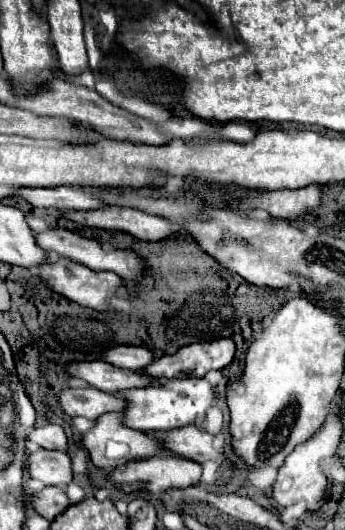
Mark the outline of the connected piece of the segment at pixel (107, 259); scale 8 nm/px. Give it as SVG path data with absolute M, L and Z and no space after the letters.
M49 229L49 231L37 233L35 237L37 237L37 245L43 251L47 251L51 255L61 255L61 257L85 263L89 269L95 269L95 271L113 271L113 273L117 273L123 279L141 279L145 275L141 257L137 257L131 251L119 251L119 249L105 251L97 241L85 239L85 237L81 237L81 235L73 233L73 231L67 231L67 229Z

